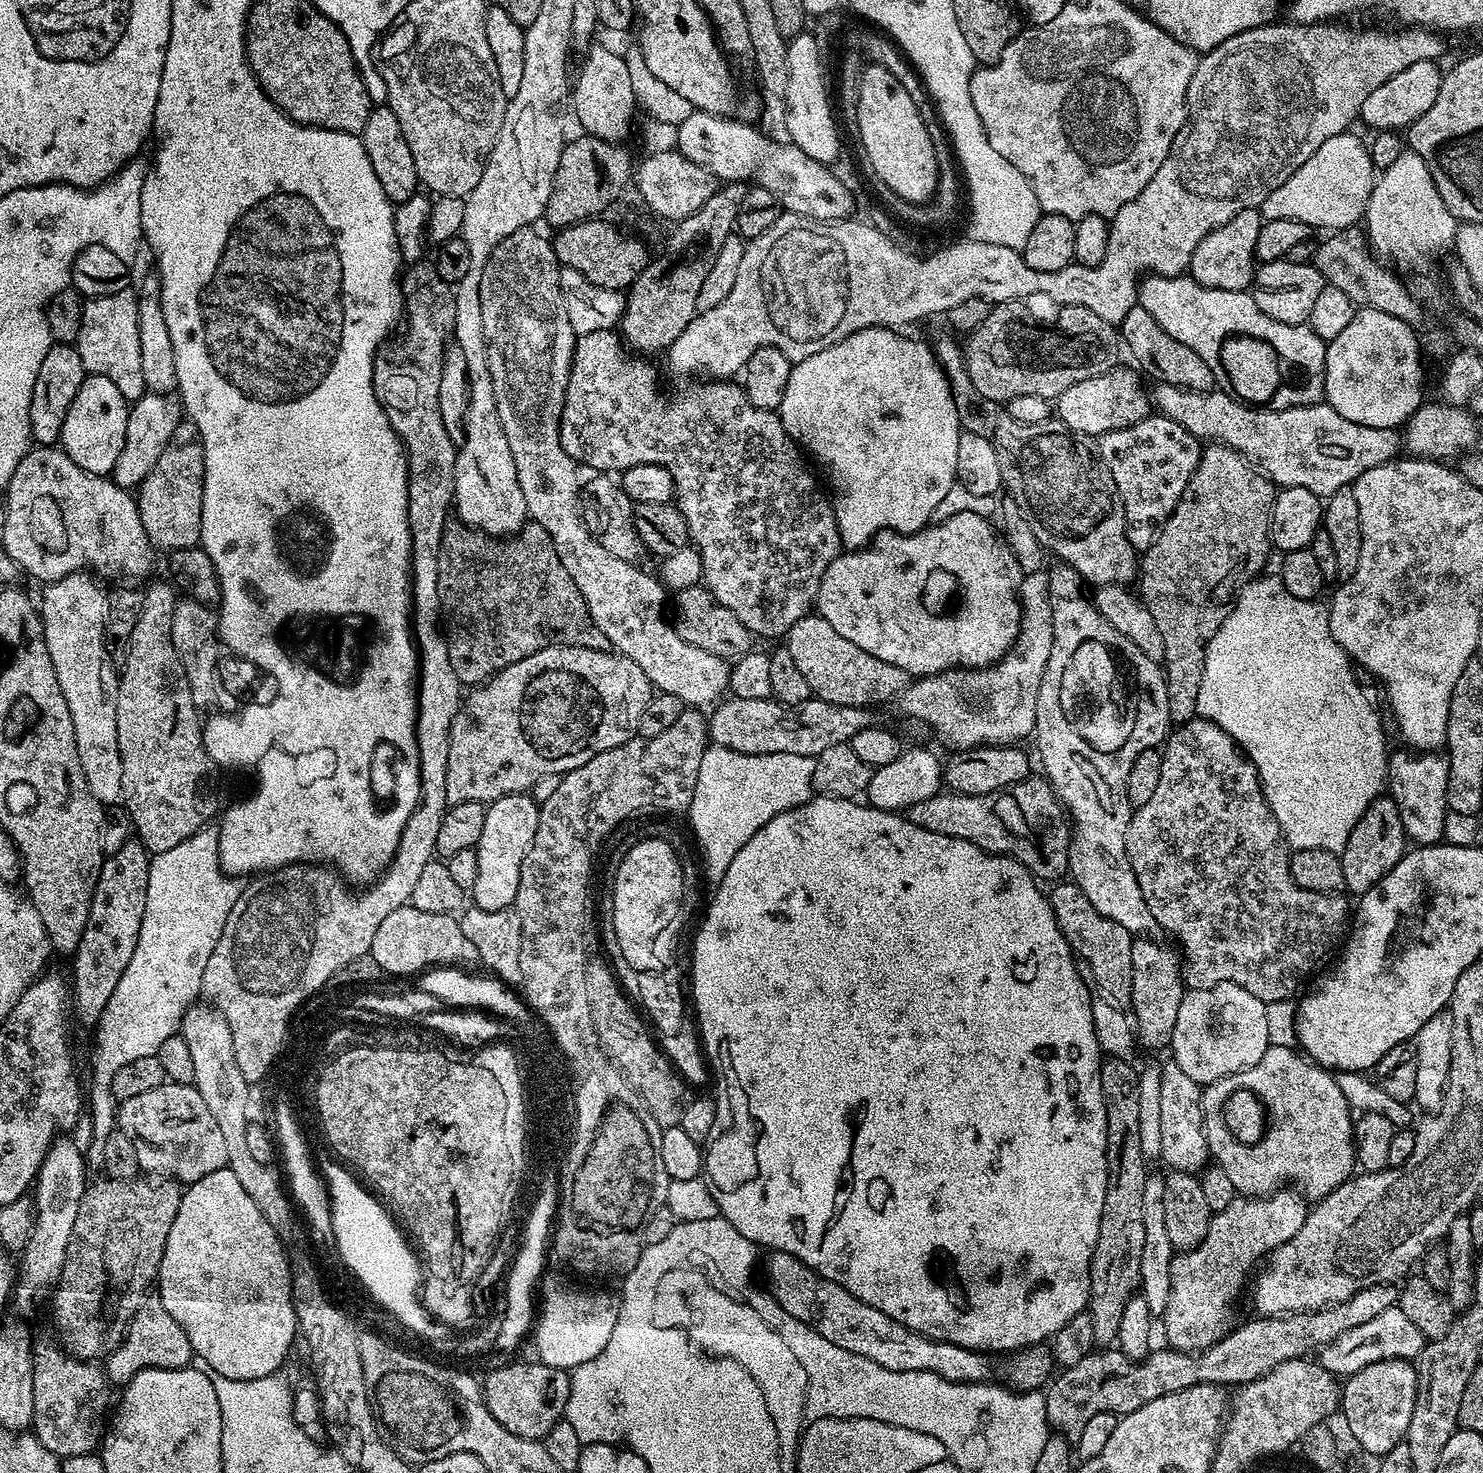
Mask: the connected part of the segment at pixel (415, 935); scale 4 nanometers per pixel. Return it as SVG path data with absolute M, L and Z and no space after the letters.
M411 906L386 914L375 934L372 955L378 966L392 978L398 978L403 972L412 978L437 966L468 966L466 964L471 960L477 959L474 942L462 934L462 926L455 915L430 914Z

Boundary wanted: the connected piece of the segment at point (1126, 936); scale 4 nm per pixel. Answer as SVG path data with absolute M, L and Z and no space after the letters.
M1060 882L1053 888L1056 889L1050 892L1050 903L1060 933L1067 938L1073 953L1079 957L1082 964L1084 959L1083 967L1086 972L1088 967L1093 980L1091 983L1100 987L1099 995L1111 1000L1115 1008L1131 1009L1133 933L1126 931L1118 922L1110 922L1110 918L1098 914L1098 910L1090 906L1090 898L1081 894L1080 887L1076 884Z

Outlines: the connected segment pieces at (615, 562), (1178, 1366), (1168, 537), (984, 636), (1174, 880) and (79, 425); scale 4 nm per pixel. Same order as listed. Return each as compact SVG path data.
M529 226L518 230L514 234L510 234L510 238L498 242L498 246L490 254L490 258L482 270L482 282L480 283L482 330L484 331L484 345L486 346L486 358L488 359L490 378L494 382L494 402L498 406L498 418L502 422L502 430L506 434L506 442L510 442L510 454L514 454L514 466L518 470L518 486L522 486L522 494L526 498L526 506L528 507L528 516L535 523L541 524L550 534L550 538L556 547L558 558L562 558L562 566L566 566L566 570L570 570L570 578L574 578L578 590L582 590L582 598L586 602L590 618L594 622L594 626L598 626L598 630L602 630L602 634L606 634L609 645L619 655L638 662L638 666L642 666L642 674L646 674L646 678L652 683L652 687L656 692L674 694L678 698L682 698L685 706L715 705L729 691L729 661L723 656L715 656L706 650L698 650L698 646L690 646L690 642L683 640L676 633L675 627L670 623L669 617L667 620L666 617L660 616L664 612L665 585L659 579L656 578L656 581L654 577L647 576L642 569L636 568L640 566L637 566L633 561L614 558L614 554L610 554L610 550L602 550L600 543L589 534L588 527L584 524L584 517L580 511L580 501L578 499L578 484L576 488L576 471L578 471L578 465L576 461L570 458L570 454L566 454L566 450L560 441L560 419L564 413L566 386L570 382L572 355L576 349L578 337L575 330L570 326L570 320L566 318L564 296L560 292L560 269L562 265L552 250L552 240L549 237L539 236L535 232L536 230L535 227Z
M1395 1283L1375 1284L1370 1288L1358 1290L1350 1299L1344 1300L1341 1304L1329 1304L1326 1308L1320 1308L1316 1312L1293 1312L1282 1316L1260 1316L1252 1320L1249 1324L1244 1324L1241 1328L1235 1327L1229 1331L1223 1340L1217 1342L1212 1348L1206 1348L1202 1352L1178 1352L1175 1348L1167 1346L1162 1350L1153 1350L1148 1353L1144 1360L1131 1360L1119 1350L1092 1350L1088 1355L1074 1365L1065 1367L1059 1375L1047 1385L1044 1392L1046 1402L1046 1418L1048 1427L1053 1433L1059 1434L1069 1442L1074 1442L1082 1438L1082 1430L1086 1427L1086 1422L1094 1418L1094 1414L1099 1412L1115 1412L1123 1414L1133 1412L1146 1402L1154 1398L1162 1398L1166 1394L1174 1394L1178 1390L1186 1390L1190 1386L1199 1384L1218 1384L1221 1386L1241 1386L1248 1384L1254 1379L1258 1379L1270 1372L1273 1372L1280 1364L1287 1360L1307 1357L1307 1352L1311 1348L1319 1349L1321 1346L1336 1340L1346 1330L1354 1330L1354 1326L1362 1326L1362 1322L1370 1322L1370 1318L1378 1318L1382 1310L1390 1310L1397 1307L1398 1288Z
M1219 442L1209 443L1201 451L1198 466L1194 470L1194 474L1190 478L1182 498L1178 498L1178 504L1174 506L1174 510L1166 518L1166 522L1162 525L1159 532L1157 532L1155 542L1142 554L1142 559L1138 564L1138 585L1140 584L1138 595L1143 600L1146 610L1150 610L1150 618L1154 618L1154 626L1158 626L1158 631L1162 634L1163 665L1166 673L1169 712L1190 712L1196 716L1198 687L1201 686L1202 673L1205 670L1205 654L1210 638L1214 638L1214 634L1222 626L1222 622L1226 622L1226 618L1230 614L1233 604L1236 603L1236 598L1239 596L1240 591L1251 580L1257 579L1265 571L1264 563L1267 562L1268 552L1270 553L1272 548L1270 518L1272 517L1272 507L1274 506L1274 498L1277 491L1277 485L1273 484L1263 472L1253 467L1249 461L1245 460L1233 448Z
M963 512L939 522L929 523L918 532L878 532L872 537L867 548L841 551L840 555L834 558L834 562L826 566L826 574L820 583L820 592L815 602L818 615L830 622L830 626L834 626L834 630L838 630L842 638L850 638L850 642L854 642L854 646L862 646L866 654L874 654L874 658L882 658L882 662L890 662L890 666L906 670L912 678L933 676L958 667L987 668L989 664L995 664L1011 649L1017 634L1020 633L1018 593L1022 573L1010 546L998 531L997 525L992 525L992 522L989 517Z
M1195 718L1169 731L1166 743L1162 748L1162 779L1159 780L1154 795L1147 800L1146 806L1133 811L1130 826L1126 830L1126 854L1138 878L1138 890L1142 890L1142 898L1146 898L1146 906L1150 906L1150 914L1161 929L1164 927L1177 940L1175 943L1182 949L1182 956L1186 961L1182 968L1184 983L1189 989L1233 984L1250 990L1250 994L1254 994L1254 998L1258 998L1264 1004L1292 1000L1305 987L1303 986L1304 979L1328 955L1331 957L1341 947L1349 931L1350 904L1348 908L1347 902L1343 900L1345 898L1343 895L1302 890L1298 882L1294 882L1288 865L1290 849L1284 843L1284 835L1280 833L1280 827L1270 810L1268 799L1264 797L1264 785L1260 783L1258 770L1244 755L1236 741L1209 720Z
M85 375L70 410L66 410L66 422L62 422L59 447L82 470L95 476L108 476L122 452L126 438L129 401L118 394L118 386L101 376Z

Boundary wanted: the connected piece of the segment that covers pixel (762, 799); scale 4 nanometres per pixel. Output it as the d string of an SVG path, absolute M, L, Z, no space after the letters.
M709 746L704 751L702 766L698 770L698 786L694 786L694 798L688 807L686 819L692 823L692 832L704 851L704 876L709 880L709 885L715 886L722 882L730 862L734 862L734 854L738 854L738 850L742 850L742 846L746 846L746 842L750 842L750 838L754 838L754 834L758 834L758 830L762 830L766 822L812 799L815 766L813 757L802 754L751 756L715 746Z

